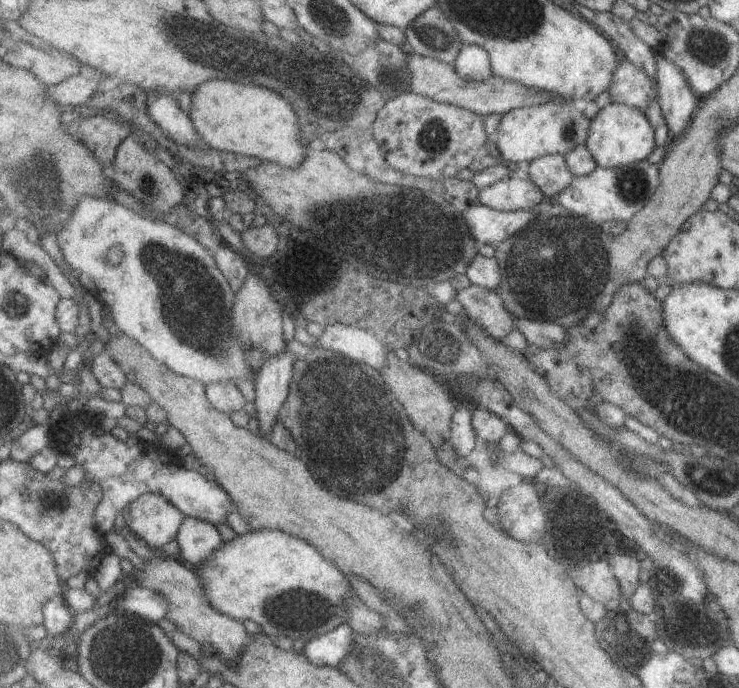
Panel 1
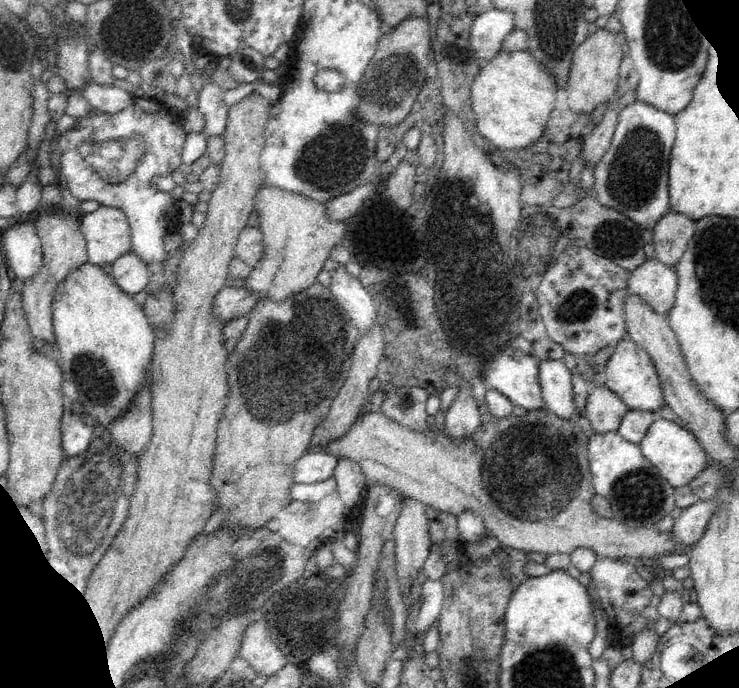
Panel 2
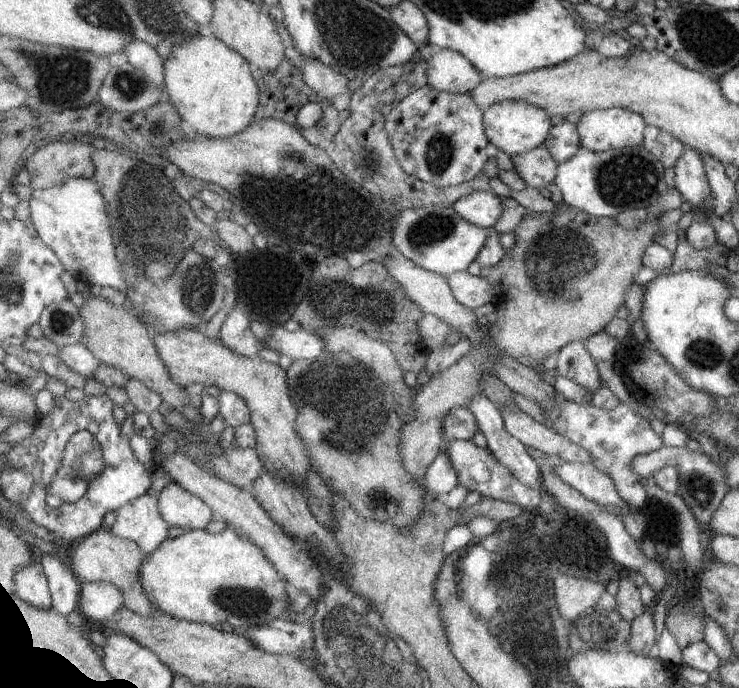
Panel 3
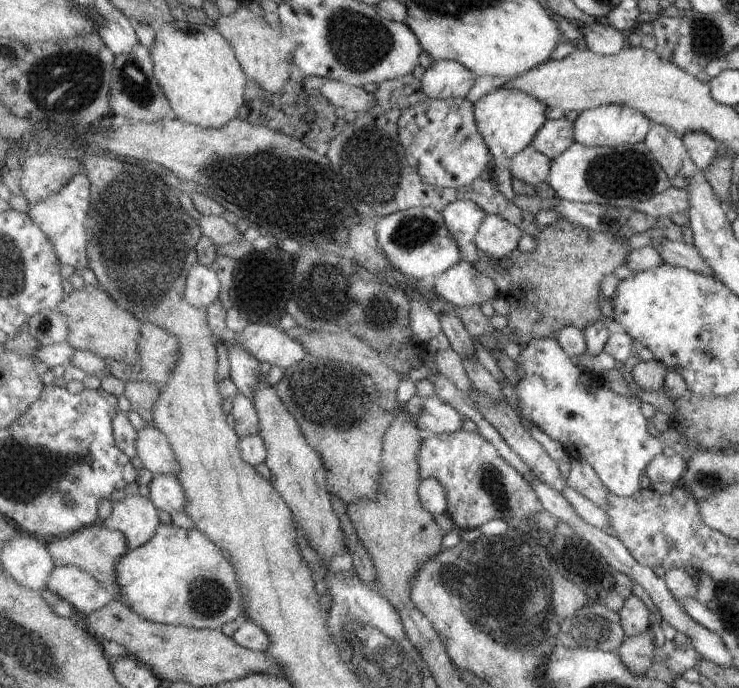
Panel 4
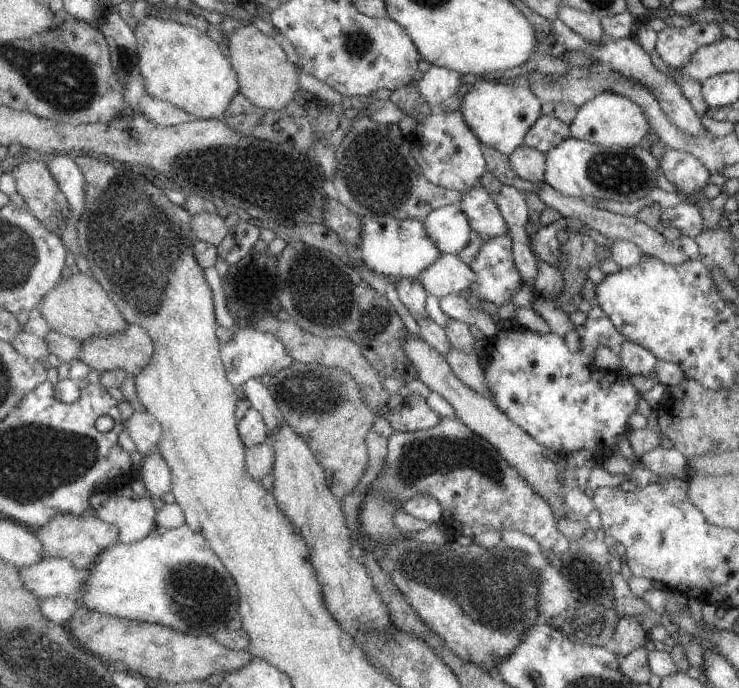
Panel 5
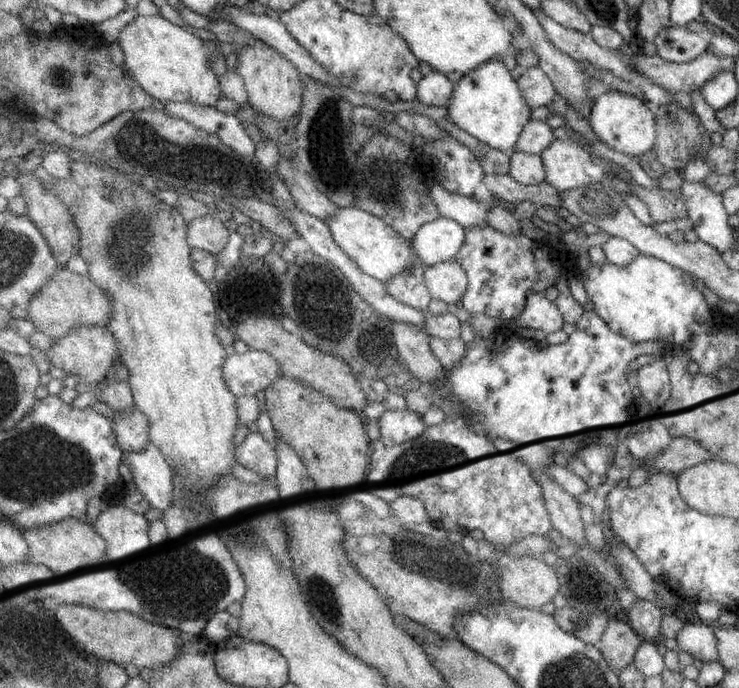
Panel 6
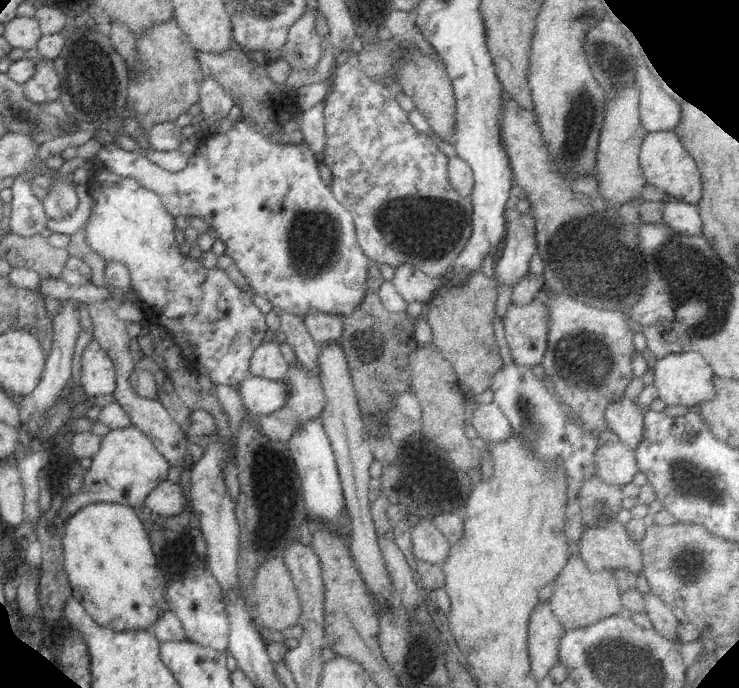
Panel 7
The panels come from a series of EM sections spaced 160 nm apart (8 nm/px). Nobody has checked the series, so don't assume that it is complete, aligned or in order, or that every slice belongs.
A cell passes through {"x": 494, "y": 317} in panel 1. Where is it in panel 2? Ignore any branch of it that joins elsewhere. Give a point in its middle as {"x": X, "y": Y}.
{"x": 463, "y": 420}

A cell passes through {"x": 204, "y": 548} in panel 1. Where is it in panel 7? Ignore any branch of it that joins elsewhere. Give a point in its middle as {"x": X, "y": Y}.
{"x": 623, "y": 416}

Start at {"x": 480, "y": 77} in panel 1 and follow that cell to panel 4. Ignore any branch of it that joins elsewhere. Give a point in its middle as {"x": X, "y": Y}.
{"x": 444, "y": 80}

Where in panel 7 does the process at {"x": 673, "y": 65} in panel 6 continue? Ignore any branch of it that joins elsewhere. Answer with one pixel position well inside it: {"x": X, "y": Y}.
{"x": 1, "y": 406}

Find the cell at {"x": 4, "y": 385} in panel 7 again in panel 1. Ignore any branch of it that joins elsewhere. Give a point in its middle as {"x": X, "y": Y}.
{"x": 621, "y": 135}

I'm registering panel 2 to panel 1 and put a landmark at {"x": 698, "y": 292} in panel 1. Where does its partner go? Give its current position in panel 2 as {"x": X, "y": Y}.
{"x": 573, "y": 607}

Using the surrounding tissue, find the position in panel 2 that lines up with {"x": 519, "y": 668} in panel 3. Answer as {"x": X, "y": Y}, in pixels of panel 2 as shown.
{"x": 157, "y": 631}

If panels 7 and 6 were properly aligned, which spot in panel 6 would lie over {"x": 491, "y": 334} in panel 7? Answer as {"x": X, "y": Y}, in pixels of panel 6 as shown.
{"x": 287, "y": 447}

